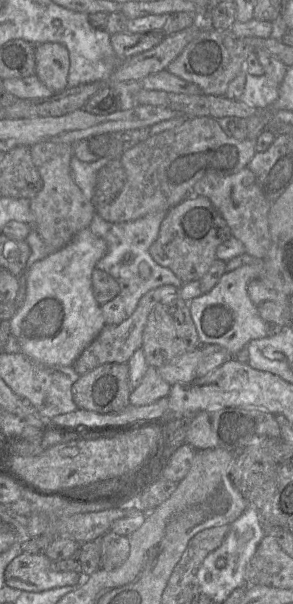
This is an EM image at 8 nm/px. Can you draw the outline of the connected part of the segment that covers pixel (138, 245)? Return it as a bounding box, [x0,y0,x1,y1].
[88,210,184,317]

